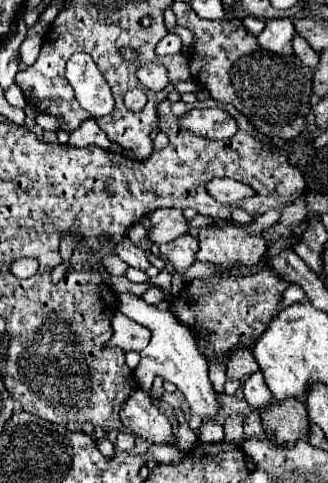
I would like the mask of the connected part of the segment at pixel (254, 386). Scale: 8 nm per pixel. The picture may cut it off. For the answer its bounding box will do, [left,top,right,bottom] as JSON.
[244,371,272,409]

